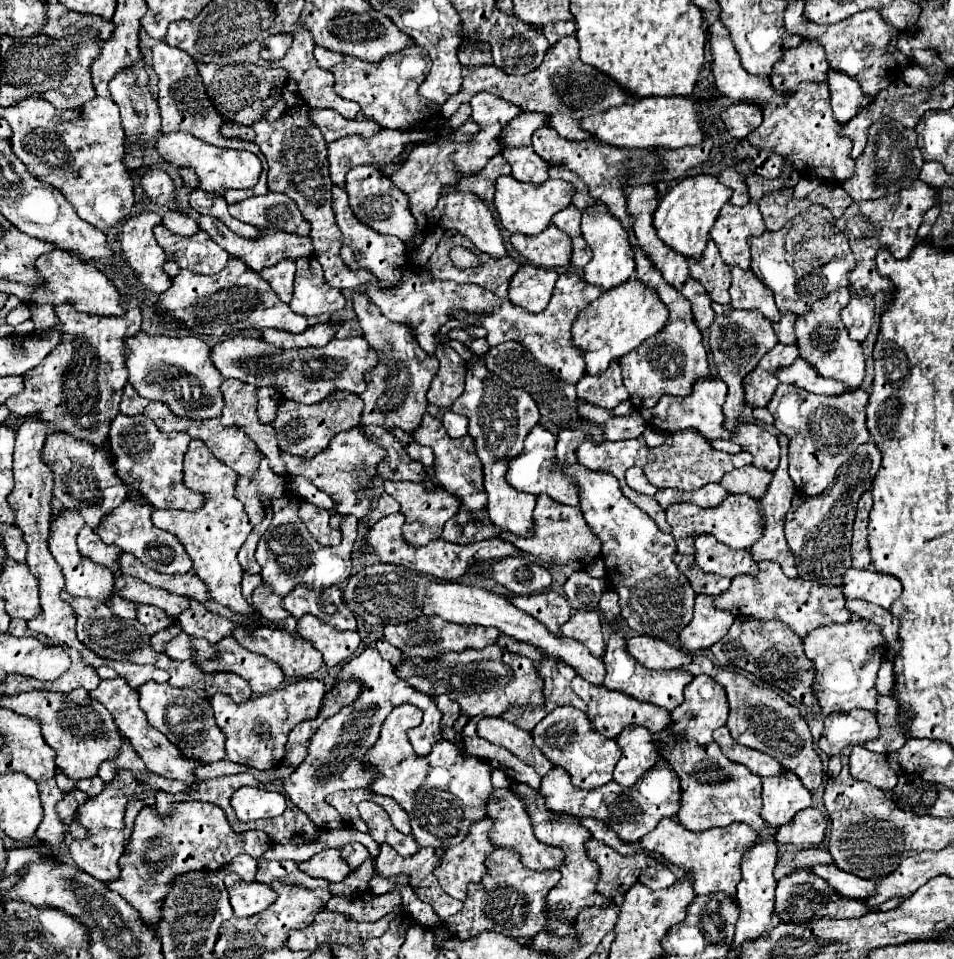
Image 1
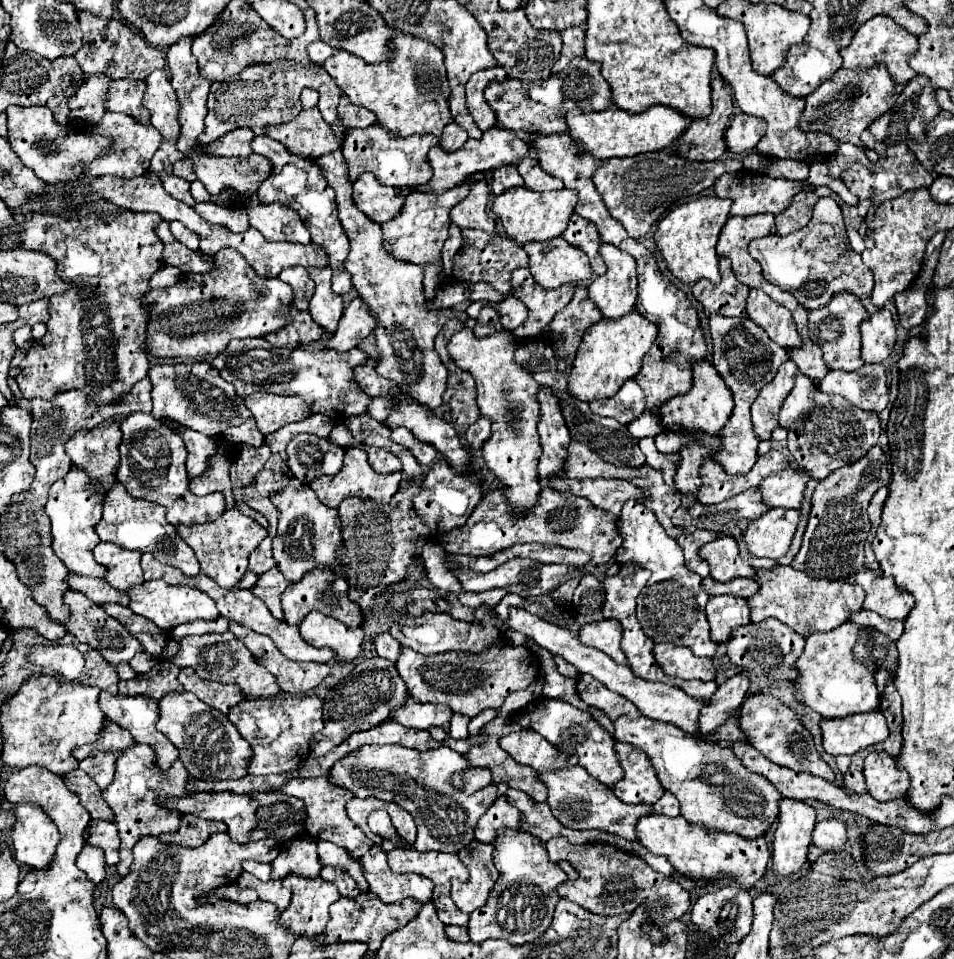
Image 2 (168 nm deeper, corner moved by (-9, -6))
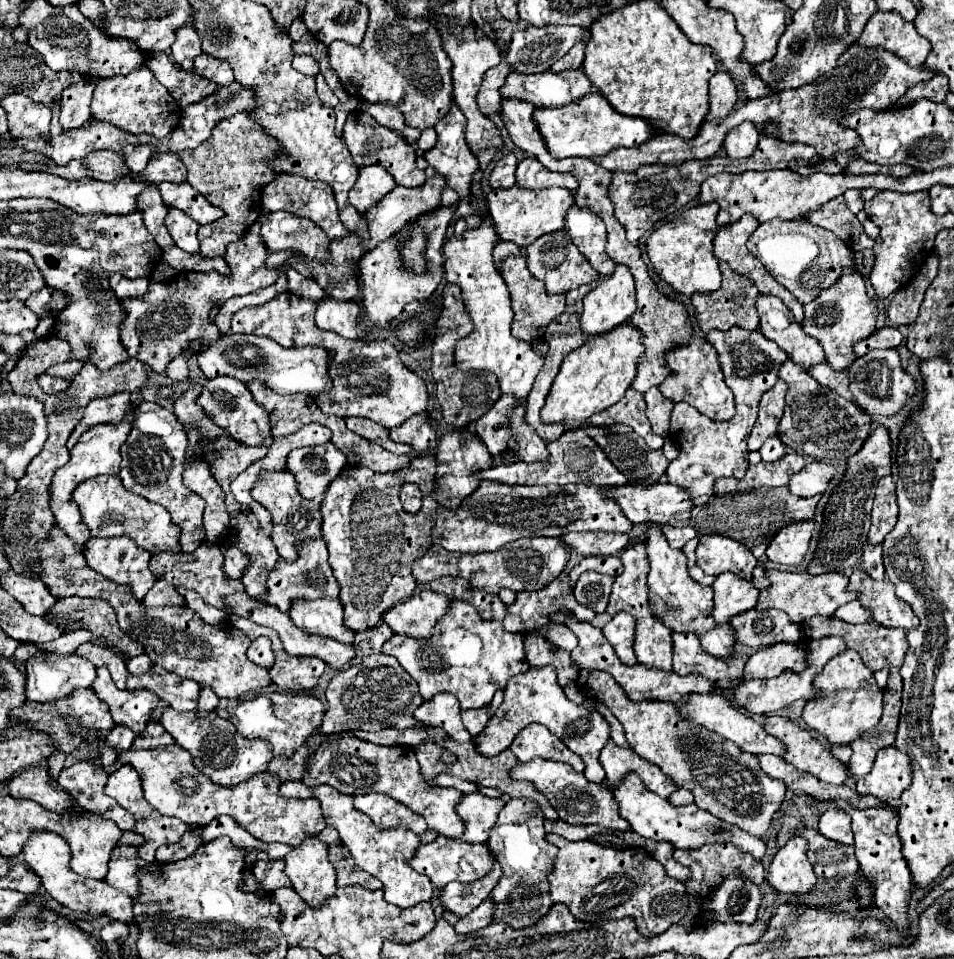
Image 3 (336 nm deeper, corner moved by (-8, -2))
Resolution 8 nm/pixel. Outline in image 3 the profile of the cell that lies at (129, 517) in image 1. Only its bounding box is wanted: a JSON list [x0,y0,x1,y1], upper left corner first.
[73,476,183,554]

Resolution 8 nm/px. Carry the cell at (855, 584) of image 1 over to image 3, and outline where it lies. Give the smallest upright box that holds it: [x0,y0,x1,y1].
[849,570,919,630]

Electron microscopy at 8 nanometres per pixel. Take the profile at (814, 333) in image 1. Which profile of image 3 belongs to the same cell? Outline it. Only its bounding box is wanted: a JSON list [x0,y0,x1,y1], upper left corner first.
[803,270,877,370]

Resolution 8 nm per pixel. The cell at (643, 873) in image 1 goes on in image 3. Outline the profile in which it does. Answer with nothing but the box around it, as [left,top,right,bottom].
[547,834,689,938]

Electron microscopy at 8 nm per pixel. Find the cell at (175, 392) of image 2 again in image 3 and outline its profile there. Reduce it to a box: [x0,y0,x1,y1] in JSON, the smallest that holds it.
[197,376,271,446]

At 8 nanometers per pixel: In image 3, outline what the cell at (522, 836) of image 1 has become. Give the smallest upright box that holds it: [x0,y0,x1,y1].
[457,792,505,844]

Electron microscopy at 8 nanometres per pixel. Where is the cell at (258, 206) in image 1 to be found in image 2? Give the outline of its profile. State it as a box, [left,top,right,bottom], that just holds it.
[248,204,310,244]

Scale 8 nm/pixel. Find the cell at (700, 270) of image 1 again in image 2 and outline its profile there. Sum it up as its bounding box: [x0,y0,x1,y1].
[692,258,748,316]

